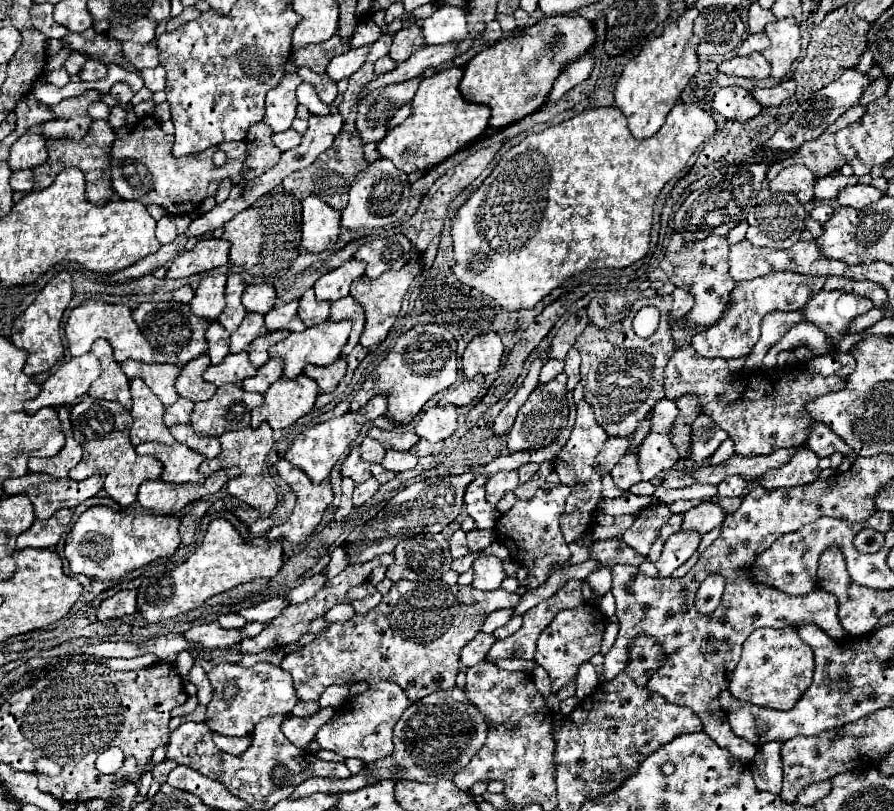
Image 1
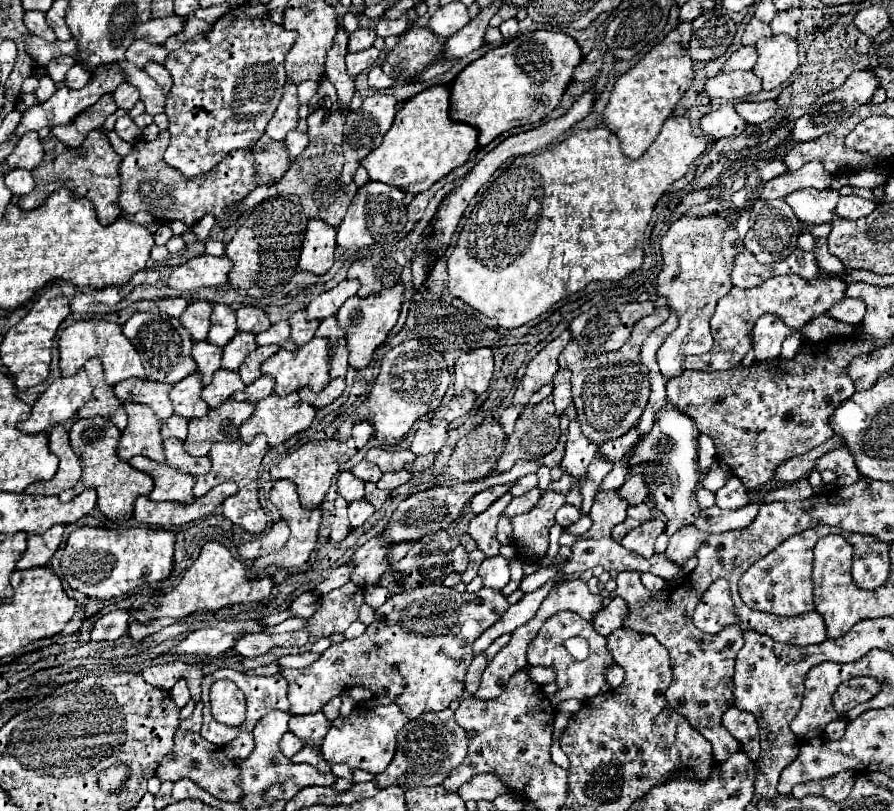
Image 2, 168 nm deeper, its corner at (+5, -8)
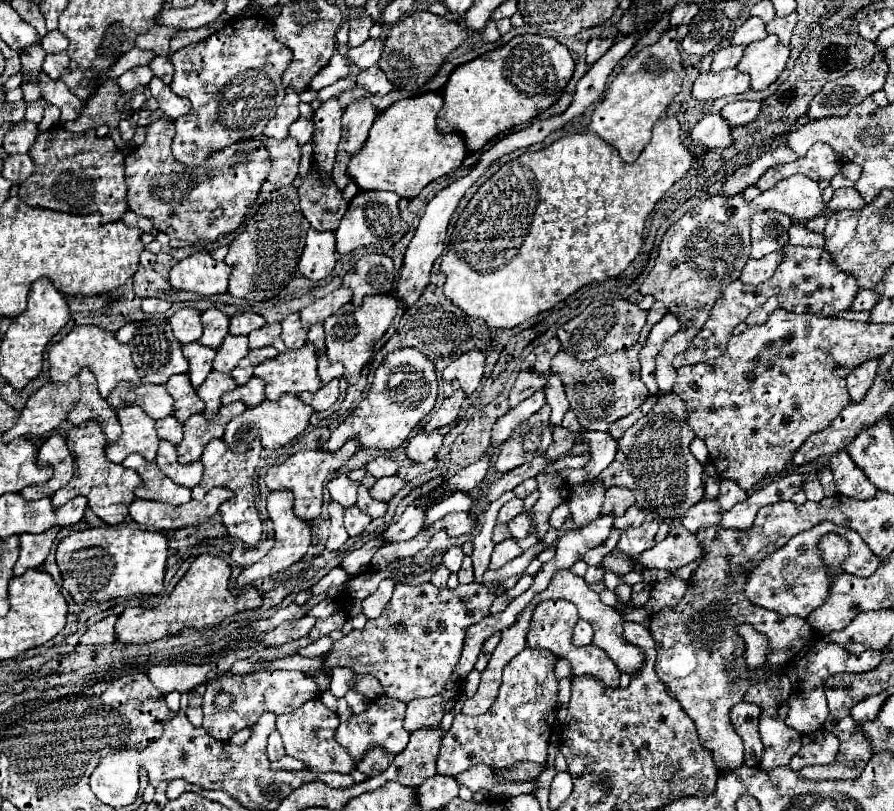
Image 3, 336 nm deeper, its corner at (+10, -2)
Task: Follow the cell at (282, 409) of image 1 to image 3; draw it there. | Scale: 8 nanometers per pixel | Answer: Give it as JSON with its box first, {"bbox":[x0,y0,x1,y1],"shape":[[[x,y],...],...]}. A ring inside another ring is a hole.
{"bbox":[224,393,314,451],"shape":[[[286,393],[284,397],[280,397],[278,401],[262,401],[256,407],[248,407],[240,417],[234,417],[228,425],[226,425],[226,433],[224,433],[224,441],[234,449],[234,451],[246,451],[248,443],[256,437],[260,437],[262,445],[268,449],[278,449],[282,445],[286,445],[288,441],[292,441],[296,435],[300,435],[306,425],[310,415],[314,413],[314,409],[306,403],[302,403],[296,395]]]}

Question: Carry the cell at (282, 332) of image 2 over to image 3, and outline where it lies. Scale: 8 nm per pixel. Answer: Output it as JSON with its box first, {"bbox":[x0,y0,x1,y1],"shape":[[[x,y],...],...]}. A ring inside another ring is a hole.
{"bbox":[248,323,286,353],"shape":[[[276,323],[276,325],[264,325],[264,327],[256,329],[256,331],[252,331],[252,333],[248,335],[248,339],[250,339],[250,349],[258,349],[258,347],[272,345],[272,347],[276,347],[280,353],[286,351],[286,345],[282,343],[282,337],[280,337],[280,329],[282,329],[280,323]]]}

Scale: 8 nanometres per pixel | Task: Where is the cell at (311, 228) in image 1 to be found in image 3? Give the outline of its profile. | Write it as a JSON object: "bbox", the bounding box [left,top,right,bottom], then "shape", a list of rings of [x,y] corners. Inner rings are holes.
{"bbox":[298,229,336,279],"shape":[[[308,229],[306,247],[298,261],[298,269],[308,279],[324,279],[332,273],[336,265],[336,247],[332,231],[316,231]]]}

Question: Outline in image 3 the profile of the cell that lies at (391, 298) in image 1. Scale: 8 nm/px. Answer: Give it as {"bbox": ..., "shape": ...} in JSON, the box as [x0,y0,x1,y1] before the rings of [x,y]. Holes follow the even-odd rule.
{"bbox":[324,295,398,383],"shape":[[[372,295],[372,297],[364,297],[364,303],[360,307],[348,303],[342,305],[336,313],[332,313],[332,317],[326,319],[324,329],[326,329],[326,355],[330,361],[342,361],[346,371],[344,377],[350,383],[356,383],[360,377],[362,367],[370,361],[372,357],[372,349],[376,345],[376,341],[386,333],[386,329],[390,327],[394,315],[396,315],[398,303],[392,295]]]}

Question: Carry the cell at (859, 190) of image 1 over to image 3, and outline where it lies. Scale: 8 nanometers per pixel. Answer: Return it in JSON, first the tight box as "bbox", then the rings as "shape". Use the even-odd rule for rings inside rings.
{"bbox":[828,189,866,211],"shape":[[[838,189],[834,191],[834,197],[828,201],[828,207],[832,211],[844,211],[844,209],[862,209],[866,205],[866,201],[860,197],[860,193],[856,189]]]}

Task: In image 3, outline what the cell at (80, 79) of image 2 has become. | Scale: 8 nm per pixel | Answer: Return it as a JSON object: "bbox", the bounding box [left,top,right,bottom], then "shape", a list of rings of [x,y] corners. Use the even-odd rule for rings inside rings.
{"bbox":[44,53,68,79],"shape":[[[56,53],[56,55],[48,55],[44,59],[44,71],[50,75],[50,79],[60,79],[62,73],[68,69],[68,55],[66,53]]]}

